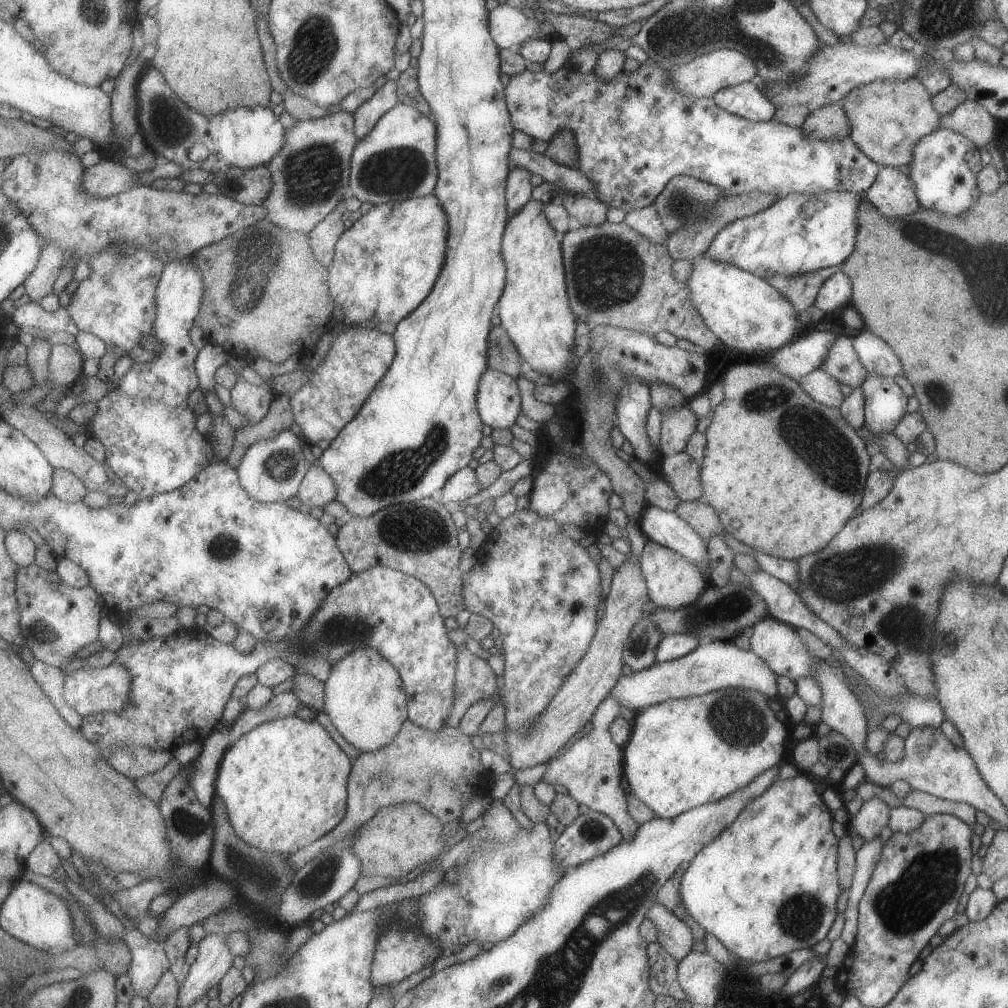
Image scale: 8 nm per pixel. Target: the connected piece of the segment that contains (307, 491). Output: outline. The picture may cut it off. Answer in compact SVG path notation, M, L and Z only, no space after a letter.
M316 462L309 467L297 496L305 506L324 508L336 500L337 493L333 477Z

